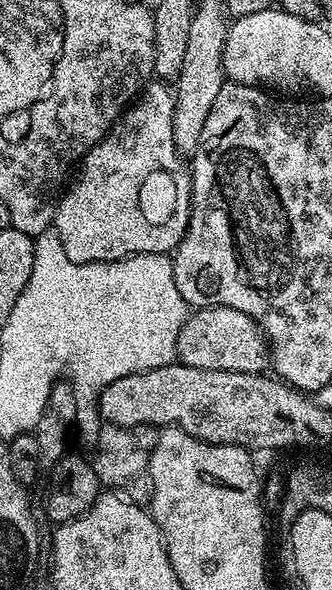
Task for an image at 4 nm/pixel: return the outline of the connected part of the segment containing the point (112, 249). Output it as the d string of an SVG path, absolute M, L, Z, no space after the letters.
M153 82L140 93L139 99L125 109L112 132L80 161L71 183L57 201L55 227L63 242L67 258L76 264L105 264L108 260L122 260L139 252L172 253L189 225L191 206L191 172L185 168L171 138L173 92L165 82Z

